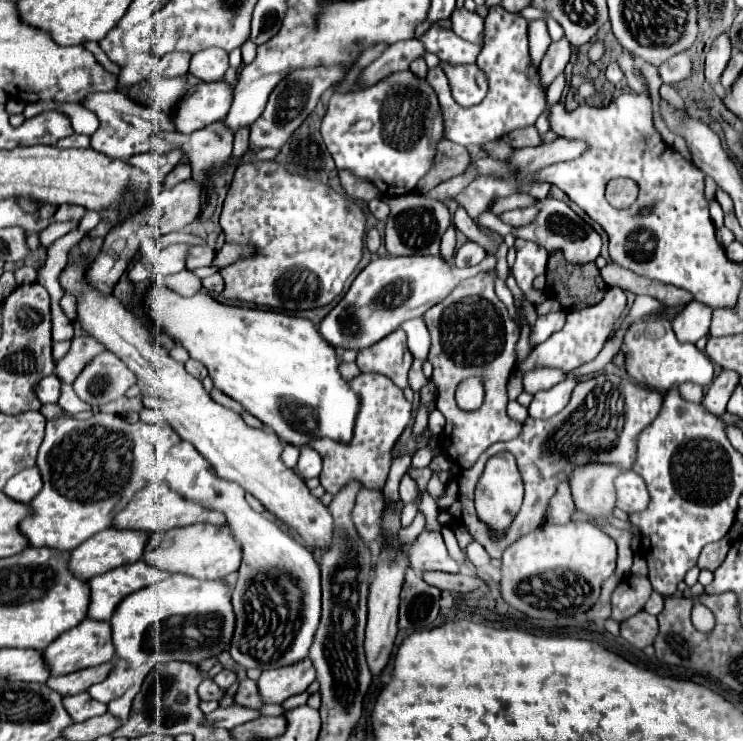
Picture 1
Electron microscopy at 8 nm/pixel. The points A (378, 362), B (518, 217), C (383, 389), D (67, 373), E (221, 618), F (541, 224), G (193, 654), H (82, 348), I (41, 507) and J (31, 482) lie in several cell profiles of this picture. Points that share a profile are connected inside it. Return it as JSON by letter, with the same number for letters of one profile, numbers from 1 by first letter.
{"A":1,"B":2,"C":3,"D":4,"E":5,"F":6,"G":5,"H":4,"I":7,"J":8}

